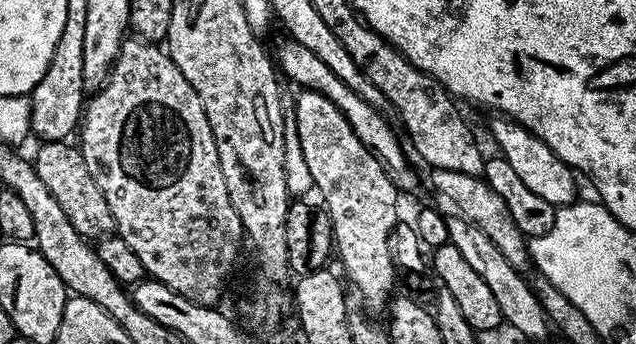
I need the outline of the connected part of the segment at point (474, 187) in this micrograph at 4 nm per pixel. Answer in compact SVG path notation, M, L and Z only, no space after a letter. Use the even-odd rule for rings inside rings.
M431 169L429 173L431 188L455 210L453 213L457 217L465 218L484 236L488 236L488 240L492 240L492 244L496 244L496 248L500 248L504 260L508 260L508 264L512 264L512 268L516 268L520 272L531 269L532 259L526 235L520 232L520 228L516 228L516 220L512 220L504 200L500 200L500 196L496 196L496 192L492 192L492 188L485 180L451 170Z

